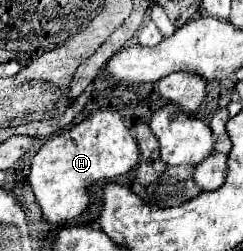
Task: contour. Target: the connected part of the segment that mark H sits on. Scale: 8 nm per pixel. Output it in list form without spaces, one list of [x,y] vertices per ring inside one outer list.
[[[99,109],[77,127],[61,131],[45,141],[31,161],[29,183],[41,207],[43,219],[57,225],[87,211],[93,185],[103,185],[117,175],[129,173],[139,163],[139,149],[125,121],[113,109]]]

